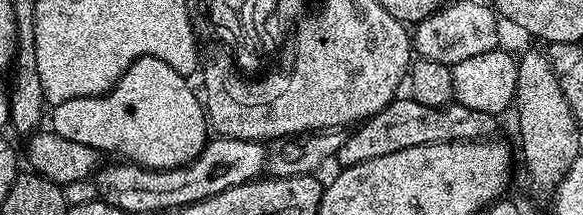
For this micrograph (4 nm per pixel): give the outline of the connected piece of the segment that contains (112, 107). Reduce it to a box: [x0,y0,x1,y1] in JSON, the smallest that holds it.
[48,58,208,170]

